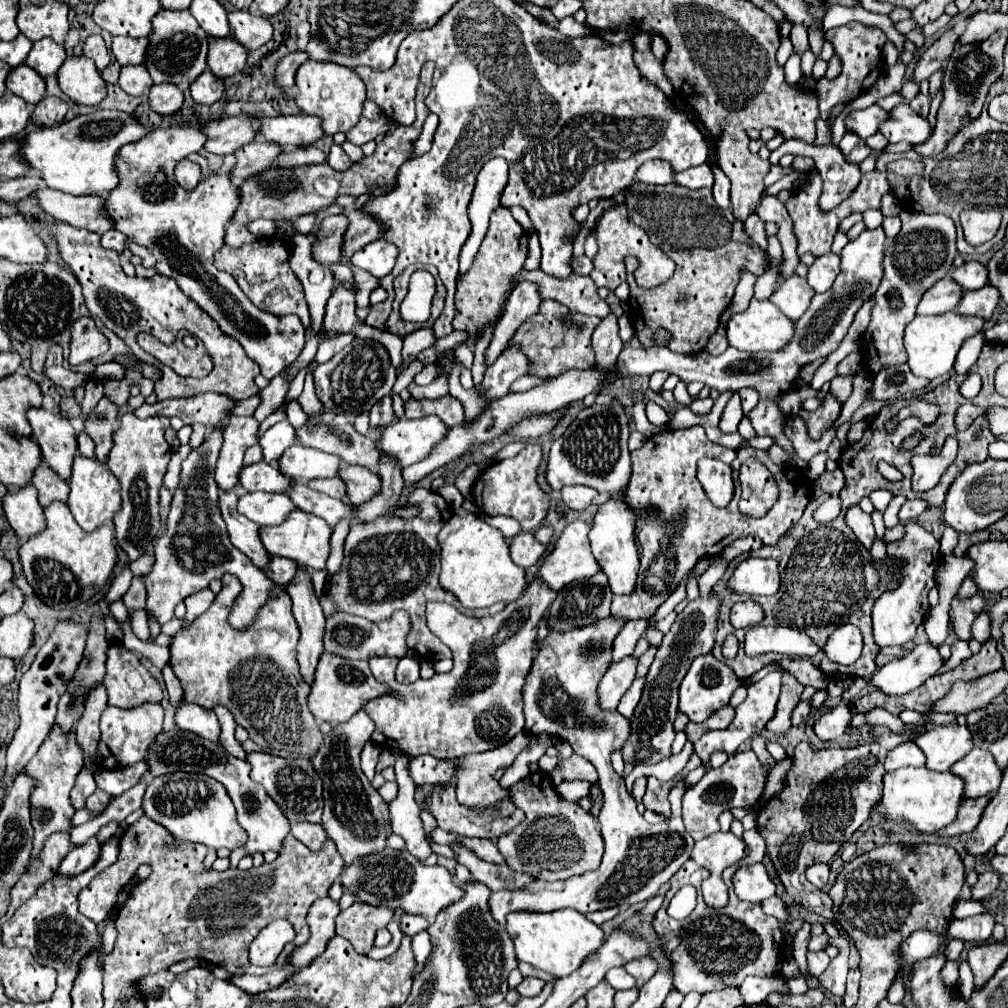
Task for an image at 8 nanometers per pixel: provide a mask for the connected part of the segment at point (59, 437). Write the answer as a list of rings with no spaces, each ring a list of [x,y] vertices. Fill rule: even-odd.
[[[30,409],[28,421],[34,429],[34,439],[42,449],[44,463],[68,483],[72,475],[72,459],[78,453],[76,433],[70,421],[56,417],[46,409]]]

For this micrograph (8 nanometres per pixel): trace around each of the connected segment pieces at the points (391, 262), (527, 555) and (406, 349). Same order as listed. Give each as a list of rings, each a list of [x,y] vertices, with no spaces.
[[[378,239],[374,243],[368,243],[364,249],[356,251],[356,255],[352,255],[350,261],[356,267],[380,279],[380,277],[386,277],[396,265],[396,247],[386,239]]]
[[[518,533],[510,543],[510,551],[512,551],[512,561],[528,569],[538,563],[538,559],[546,551],[546,545],[538,543],[532,533]]]
[[[416,329],[404,337],[404,347],[402,347],[402,363],[398,367],[398,373],[406,371],[408,365],[416,359],[416,353],[422,349],[434,345],[434,333],[430,329]]]

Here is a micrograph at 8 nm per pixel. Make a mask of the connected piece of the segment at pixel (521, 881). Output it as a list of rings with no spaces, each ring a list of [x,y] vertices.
[[[460,839],[452,841],[450,847],[456,853],[456,861],[460,865],[468,867],[472,877],[476,881],[484,883],[486,887],[490,887],[490,891],[516,891],[516,889],[528,887],[528,883],[536,881],[536,877],[512,871],[508,865],[496,865],[496,863],[478,859],[476,855],[472,855],[472,851],[468,851],[468,847],[464,847],[460,843]]]

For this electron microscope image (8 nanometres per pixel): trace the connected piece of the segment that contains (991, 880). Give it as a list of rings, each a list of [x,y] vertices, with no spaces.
[[[986,871],[986,873],[982,873],[980,877],[978,877],[978,883],[970,889],[970,893],[972,893],[972,899],[974,901],[984,901],[986,897],[990,897],[996,889],[998,889],[998,873],[994,873],[994,871]]]

